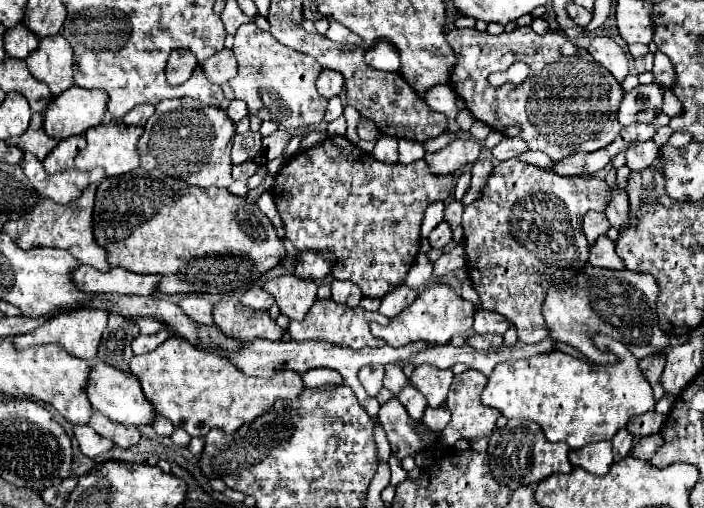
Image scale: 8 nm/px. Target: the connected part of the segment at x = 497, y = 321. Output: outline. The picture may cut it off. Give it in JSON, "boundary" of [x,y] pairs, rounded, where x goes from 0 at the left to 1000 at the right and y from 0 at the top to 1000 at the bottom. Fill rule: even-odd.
{"boundary":[[[678,608],[675,612],[675,636],[672,648],[675,656],[706,656],[714,659],[720,648],[726,644],[726,632],[720,632],[717,624],[709,624],[709,616],[692,616],[689,608]]]}

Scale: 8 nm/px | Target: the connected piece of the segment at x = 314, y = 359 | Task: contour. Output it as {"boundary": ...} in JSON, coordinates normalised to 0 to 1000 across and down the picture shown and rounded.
{"boundary":[[[365,663],[359,671],[339,671],[337,691],[317,691],[311,683],[300,683],[294,691],[308,695],[320,707],[325,707],[339,730],[345,730],[348,738],[359,738],[359,742],[385,742],[385,734],[391,734],[393,726],[413,726],[422,734],[433,734],[445,722],[464,722],[464,726],[476,726],[484,734],[487,750],[499,762],[500,770],[509,785],[511,797],[520,807],[524,819],[533,829],[534,839],[530,848],[530,864],[536,878],[536,900],[538,909],[550,911],[557,896],[554,876],[550,868],[547,848],[541,839],[537,821],[540,795],[534,783],[527,783],[521,778],[517,764],[513,760],[507,730],[516,719],[550,719],[550,715],[564,715],[570,707],[578,707],[581,699],[589,699],[595,687],[604,687],[607,679],[601,675],[589,675],[589,679],[578,679],[578,683],[516,683],[516,687],[496,687],[496,683],[482,683],[482,679],[464,679],[459,671],[379,671],[374,663]]]}

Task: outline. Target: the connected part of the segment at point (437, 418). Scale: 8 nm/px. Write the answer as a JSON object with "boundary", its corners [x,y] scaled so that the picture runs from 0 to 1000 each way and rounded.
{"boundary":[[[626,797],[626,801],[621,801],[621,805],[607,801],[607,805],[604,805],[604,817],[601,817],[601,825],[598,825],[598,829],[601,829],[601,837],[604,837],[604,841],[609,841],[612,848],[626,852],[626,848],[635,841],[638,825],[641,825],[638,805],[635,805],[632,797]]]}

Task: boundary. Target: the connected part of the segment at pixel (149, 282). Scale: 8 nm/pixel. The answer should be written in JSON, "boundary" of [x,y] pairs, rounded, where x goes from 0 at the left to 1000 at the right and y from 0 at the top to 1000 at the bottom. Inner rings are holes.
{"boundary":[[[112,522],[112,537],[107,537],[107,553],[112,553],[112,569],[124,569],[124,577],[166,577],[166,581],[212,585],[223,577],[229,545],[195,541],[172,526],[163,526],[155,537],[141,537],[138,530]]]}

